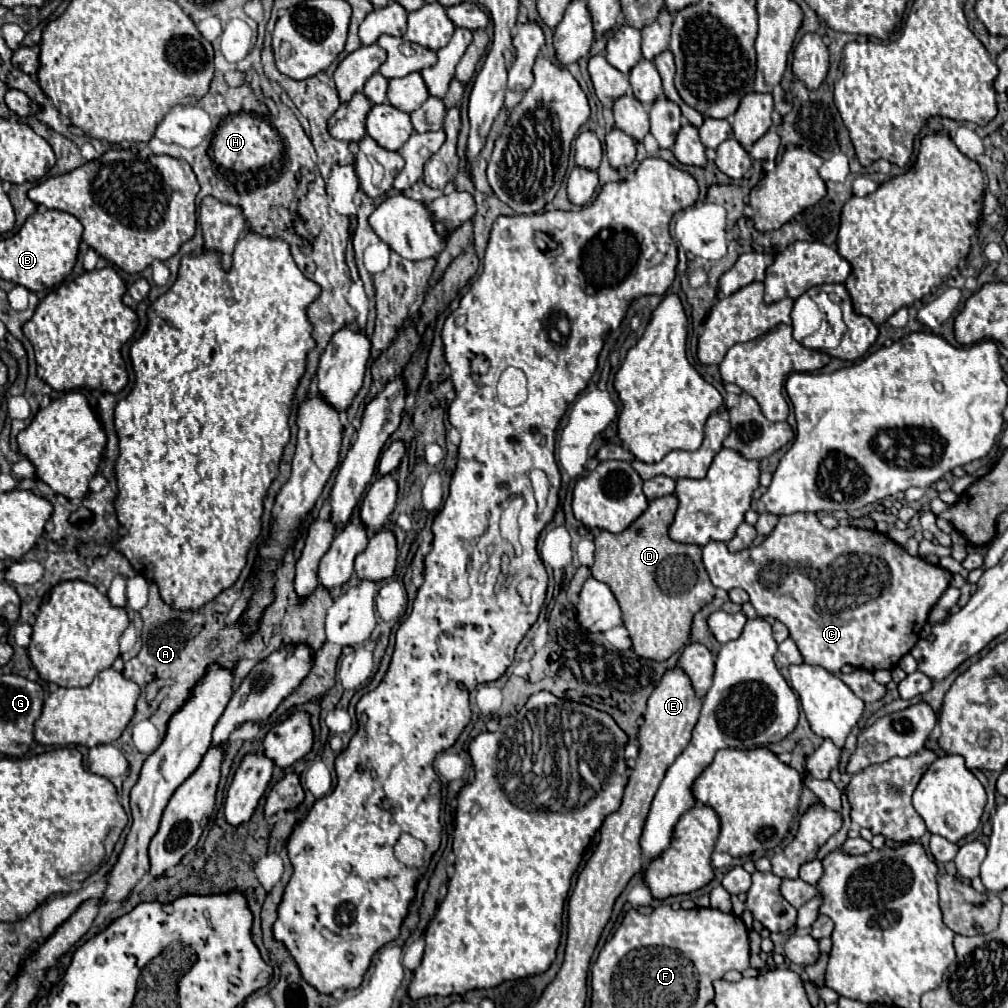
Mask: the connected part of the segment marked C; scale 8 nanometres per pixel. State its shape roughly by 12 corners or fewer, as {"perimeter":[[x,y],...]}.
{"perimeter":[[779,517],[703,547],[805,663],[897,667],[947,569],[885,533]]}

